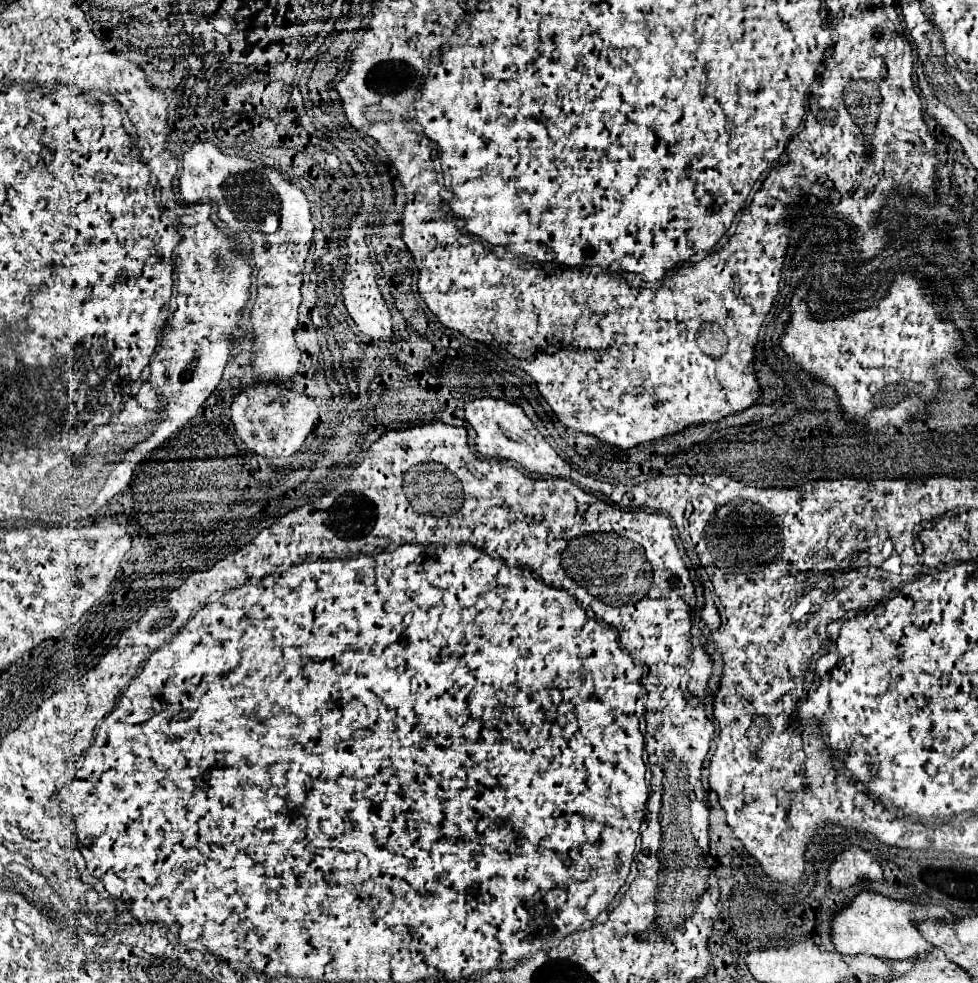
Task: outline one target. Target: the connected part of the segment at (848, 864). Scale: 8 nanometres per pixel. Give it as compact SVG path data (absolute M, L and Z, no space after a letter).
M847 846L831 862L827 878L829 878L833 888L843 890L843 888L853 886L859 878L881 880L883 878L883 868L881 868L881 864L877 860L873 860L859 846Z

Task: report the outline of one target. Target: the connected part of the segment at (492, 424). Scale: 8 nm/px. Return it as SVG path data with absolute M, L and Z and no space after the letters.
M475 398L465 404L465 420L473 426L477 432L475 448L485 458L503 458L503 460L515 460L525 470L565 478L565 462L555 454L555 450L543 440L539 430L529 422L525 412L519 406L507 404L503 398Z

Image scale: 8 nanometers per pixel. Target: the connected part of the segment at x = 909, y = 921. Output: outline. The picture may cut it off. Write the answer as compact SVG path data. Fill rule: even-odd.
M863 890L851 898L831 920L831 942L841 954L871 954L877 958L887 958L889 964L895 960L915 960L925 958L931 944L919 934L915 922L927 918L953 920L945 906L923 906L911 904L907 900L895 900L873 890Z

